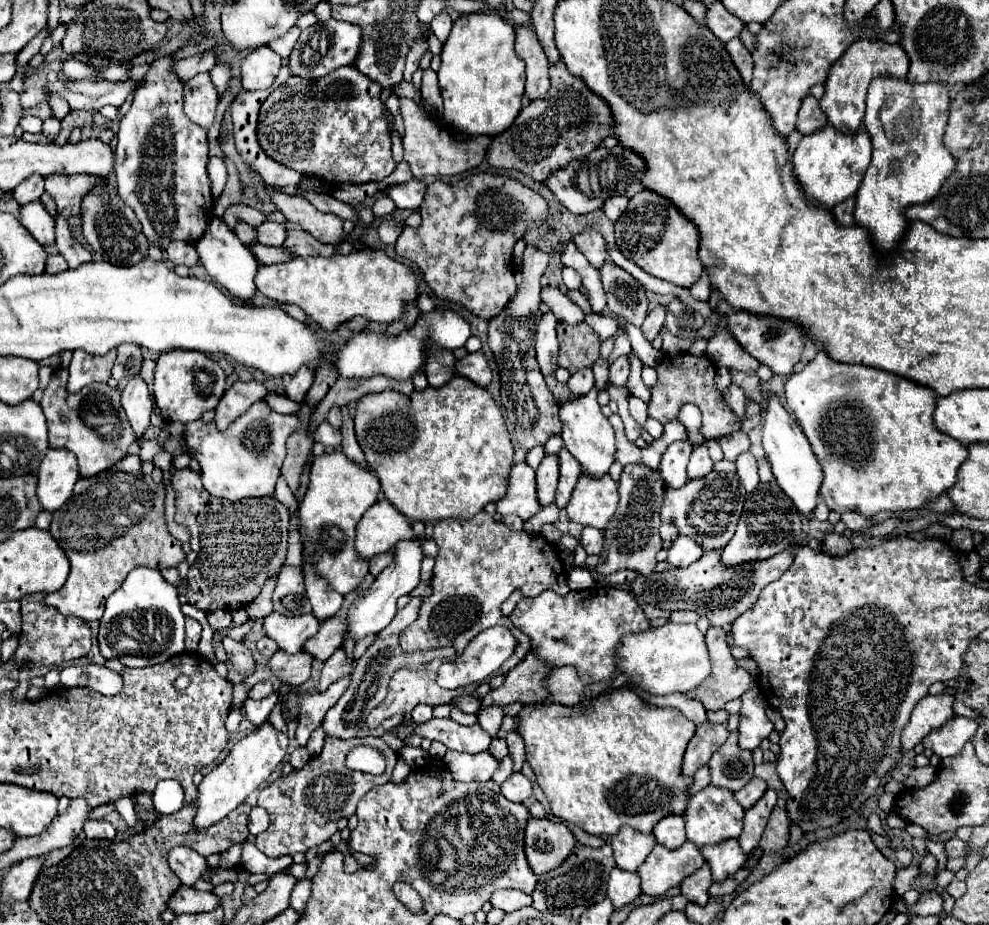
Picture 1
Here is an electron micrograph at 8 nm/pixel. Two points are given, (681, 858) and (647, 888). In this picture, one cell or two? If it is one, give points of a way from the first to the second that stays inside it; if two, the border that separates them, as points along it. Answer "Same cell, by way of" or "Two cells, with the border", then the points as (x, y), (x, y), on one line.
Same cell, by way of (664, 867)

